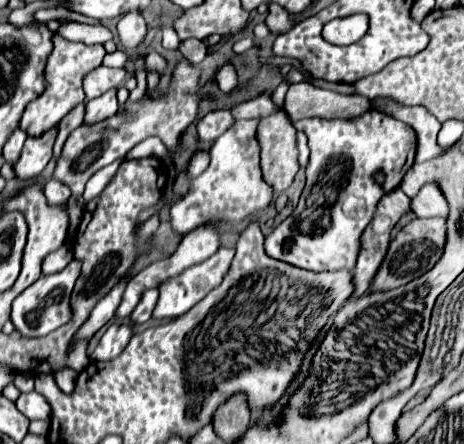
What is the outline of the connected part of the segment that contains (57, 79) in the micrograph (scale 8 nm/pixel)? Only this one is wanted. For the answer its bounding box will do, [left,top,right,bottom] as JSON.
[20,34,106,136]

